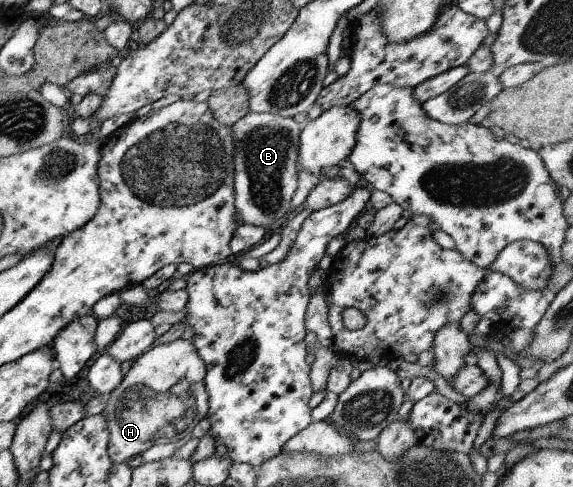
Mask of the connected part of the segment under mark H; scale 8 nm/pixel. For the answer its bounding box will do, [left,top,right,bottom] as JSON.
[103,337,209,463]

